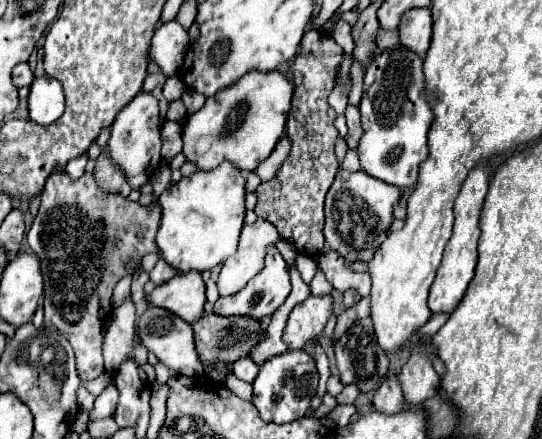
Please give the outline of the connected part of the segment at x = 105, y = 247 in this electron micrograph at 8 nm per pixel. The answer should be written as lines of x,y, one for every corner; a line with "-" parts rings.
54,172
44,190
42,204
34,224
28,232
28,244
40,260
40,272
44,278
44,326
54,326
74,348
76,370
82,382
90,382
104,372
102,344
106,336
106,326
110,318
102,320
102,310
110,314
112,288
126,274
126,260
130,256
144,256
148,252
158,252
154,236
160,224
160,204
150,204
142,208
138,202
130,202
120,194
106,194
96,186
92,174
84,174
80,180
70,180
66,172

